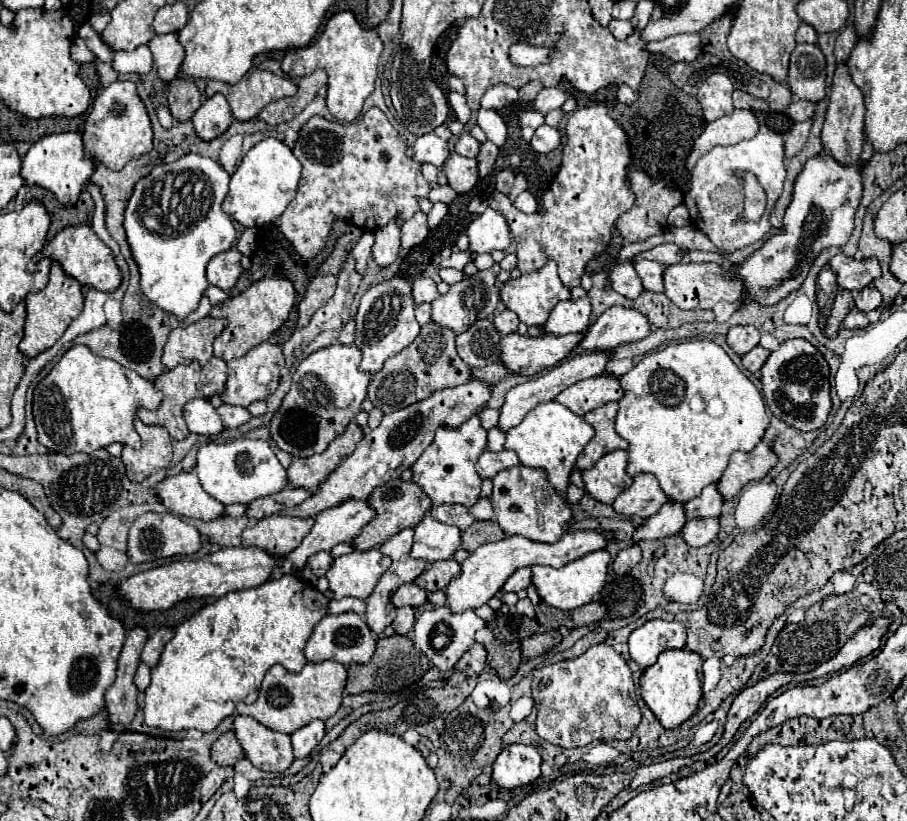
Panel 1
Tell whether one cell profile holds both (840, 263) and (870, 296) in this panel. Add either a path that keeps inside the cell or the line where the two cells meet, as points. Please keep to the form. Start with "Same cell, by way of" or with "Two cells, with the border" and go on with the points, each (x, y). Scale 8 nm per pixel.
Two cells, with the border (853, 292), (862, 291), (864, 287), (873, 284)

